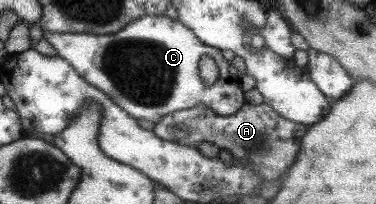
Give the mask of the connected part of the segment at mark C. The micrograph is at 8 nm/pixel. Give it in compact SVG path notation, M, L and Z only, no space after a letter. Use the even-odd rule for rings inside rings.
M168 16L139 17L127 23L123 29L107 35L43 31L42 37L55 49L57 56L71 64L79 77L109 96L117 107L135 119L146 119L155 124L167 113L189 109L199 104L207 106L207 109L220 116L233 115L246 102L238 79L229 75L230 61L224 59L220 51L201 43L188 27L179 23L179 20L172 21ZM203 55L213 58L217 66L218 78L211 85L206 85L199 77L199 58Z

